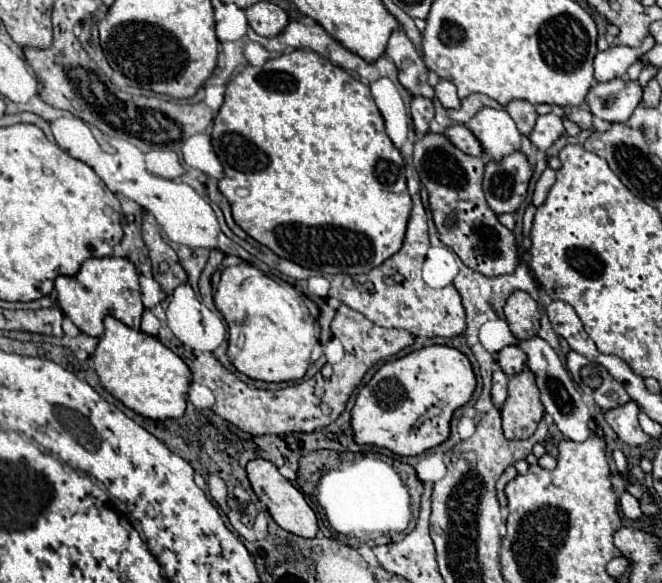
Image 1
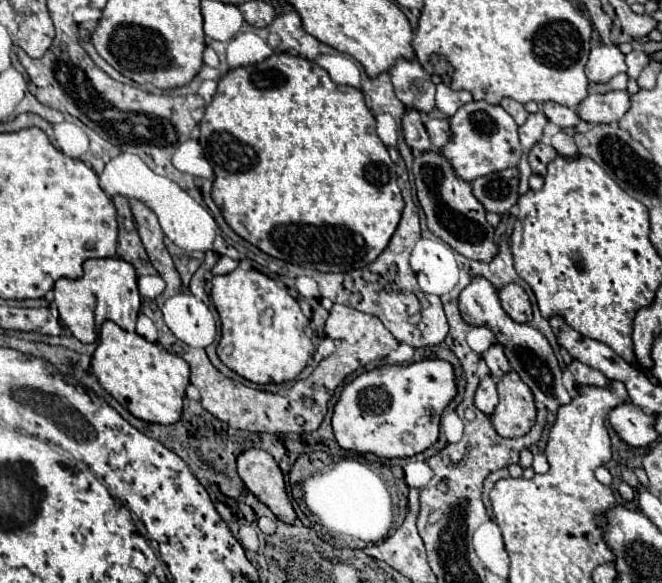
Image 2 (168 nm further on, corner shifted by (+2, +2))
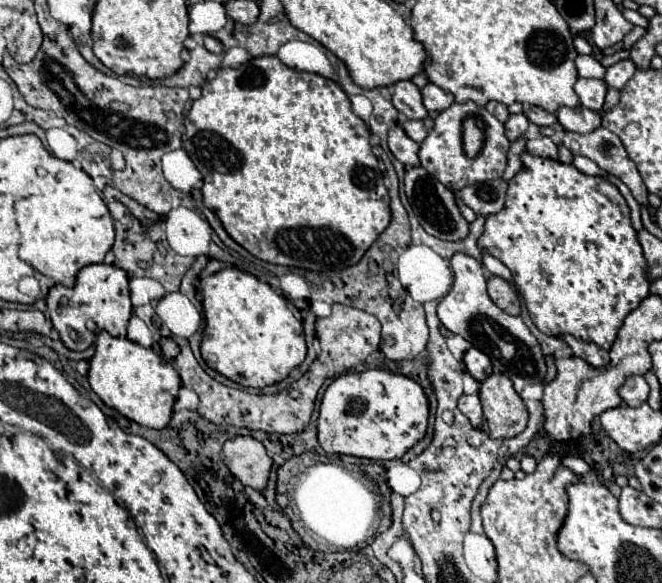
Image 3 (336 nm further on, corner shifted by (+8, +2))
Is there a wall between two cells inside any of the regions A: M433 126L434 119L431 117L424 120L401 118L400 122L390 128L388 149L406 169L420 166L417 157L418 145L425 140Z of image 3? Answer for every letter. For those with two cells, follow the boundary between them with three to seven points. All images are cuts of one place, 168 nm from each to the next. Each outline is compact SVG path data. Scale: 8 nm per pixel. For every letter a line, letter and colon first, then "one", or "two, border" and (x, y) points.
A: two, border (400, 122), (399, 125), (402, 130), (417, 145)

